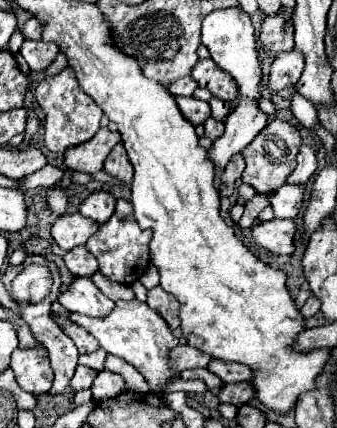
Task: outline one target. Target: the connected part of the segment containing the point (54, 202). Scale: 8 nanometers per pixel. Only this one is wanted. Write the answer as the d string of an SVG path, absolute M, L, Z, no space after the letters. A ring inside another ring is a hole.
M55 186L55 188L49 188L47 190L47 204L49 208L57 214L57 216L63 216L67 212L67 194Z

